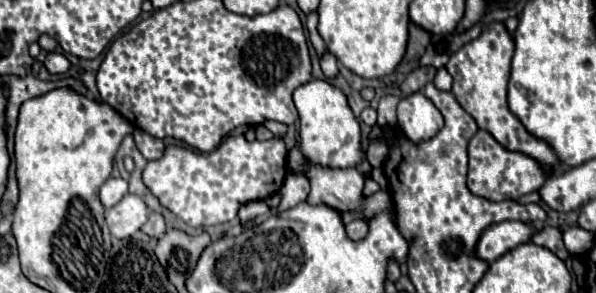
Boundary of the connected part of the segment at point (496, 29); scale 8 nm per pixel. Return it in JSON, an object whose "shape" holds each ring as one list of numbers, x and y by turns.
{"shape":[[494,23,490,29,486,29,476,41,464,45,460,51,456,51,450,61,446,63,448,73,454,79,452,93,462,105,466,113,470,113,480,129,486,129,504,149,518,151,528,157,532,157,544,171,546,177,556,177,562,171,566,171,564,163,560,161,558,153,544,141,534,137,516,115,508,109,506,103,506,89,508,89,508,77,510,77,510,61,514,53,512,35,504,29,504,23]]}

